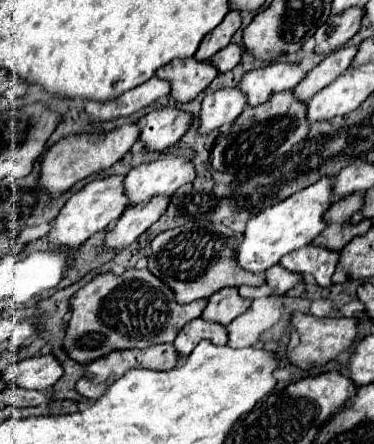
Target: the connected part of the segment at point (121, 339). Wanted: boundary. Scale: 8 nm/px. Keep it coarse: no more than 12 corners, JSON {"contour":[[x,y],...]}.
{"contour":[[149,269],[101,273],[71,299],[77,363],[173,343],[187,305]]}

